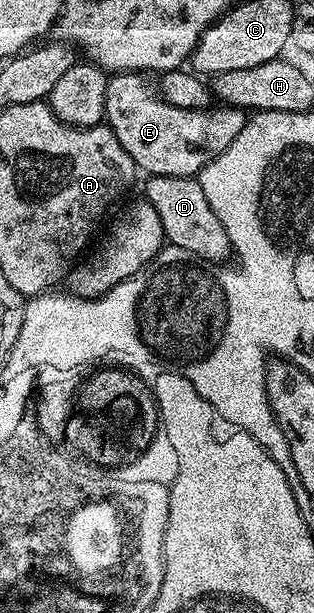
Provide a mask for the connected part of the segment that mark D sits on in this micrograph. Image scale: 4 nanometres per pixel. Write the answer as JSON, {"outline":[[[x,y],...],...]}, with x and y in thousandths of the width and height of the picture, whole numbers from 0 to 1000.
{"outline":[[[506,287],[465,289],[459,328],[475,330],[506,346],[506,365],[519,365],[529,396],[567,401],[618,413],[659,427],[713,429],[732,419],[736,403],[723,372],[685,352],[685,339],[659,333],[659,320],[646,315],[637,295],[624,289]]]}

